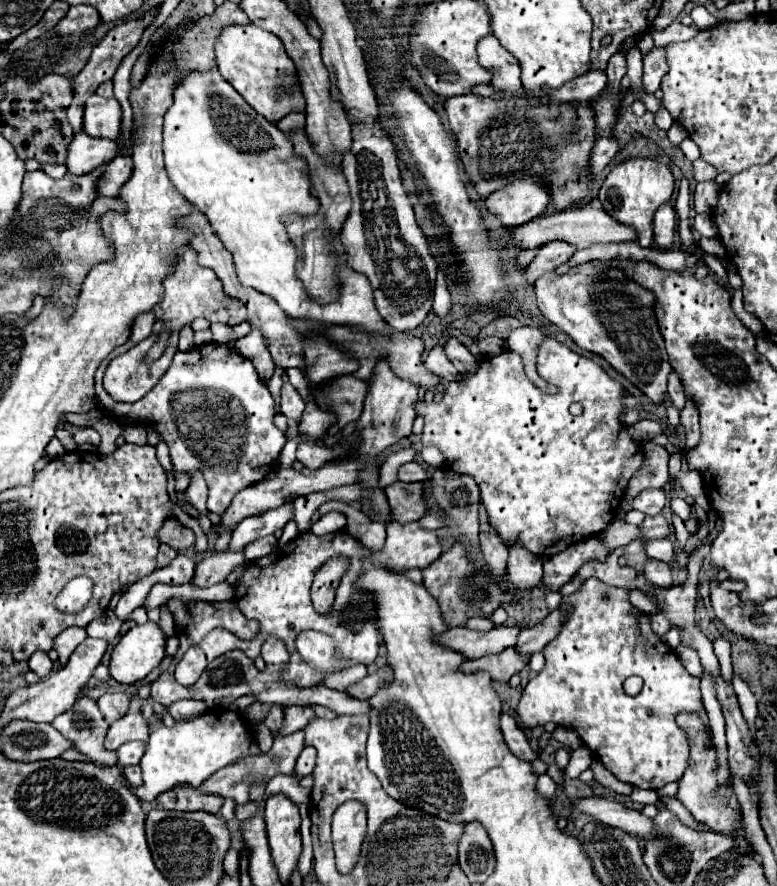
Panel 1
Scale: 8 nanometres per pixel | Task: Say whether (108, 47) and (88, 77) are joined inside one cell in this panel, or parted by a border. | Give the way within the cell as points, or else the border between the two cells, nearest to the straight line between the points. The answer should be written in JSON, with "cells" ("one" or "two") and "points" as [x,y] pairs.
{"cells":"one","points":[[89,71]]}

